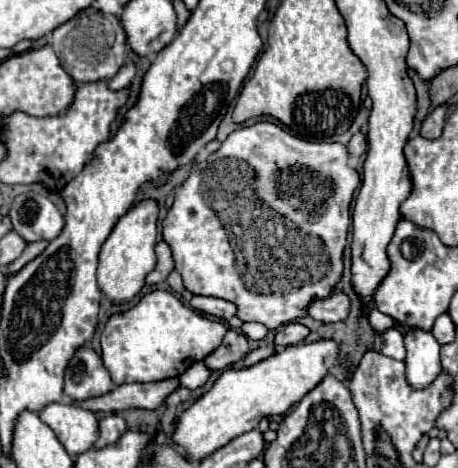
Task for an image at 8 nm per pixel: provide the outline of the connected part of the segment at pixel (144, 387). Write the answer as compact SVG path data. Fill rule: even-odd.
M165 378L157 382L131 382L121 384L105 396L87 400L81 406L91 412L119 412L127 408L155 410L165 404L167 396L179 388L179 378Z

